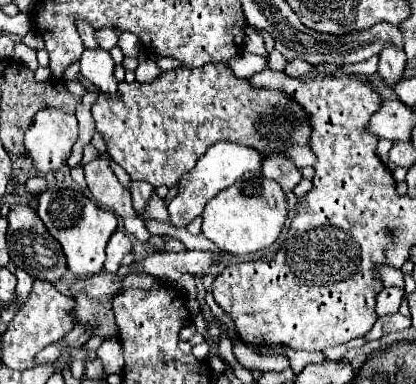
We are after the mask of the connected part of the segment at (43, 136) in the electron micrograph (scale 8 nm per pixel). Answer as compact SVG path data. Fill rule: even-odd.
M46 109L38 113L34 125L24 135L26 155L32 157L36 169L44 173L58 171L66 165L76 139L76 117L60 109Z

